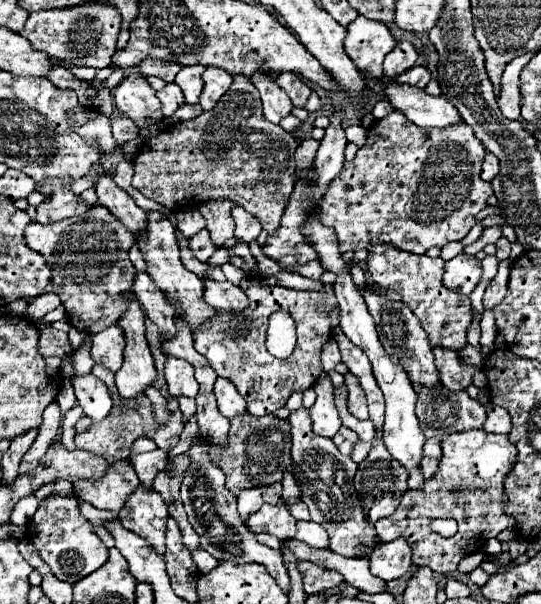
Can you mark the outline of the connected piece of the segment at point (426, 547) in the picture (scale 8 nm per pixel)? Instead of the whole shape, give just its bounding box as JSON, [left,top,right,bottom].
[375,430,517,574]

